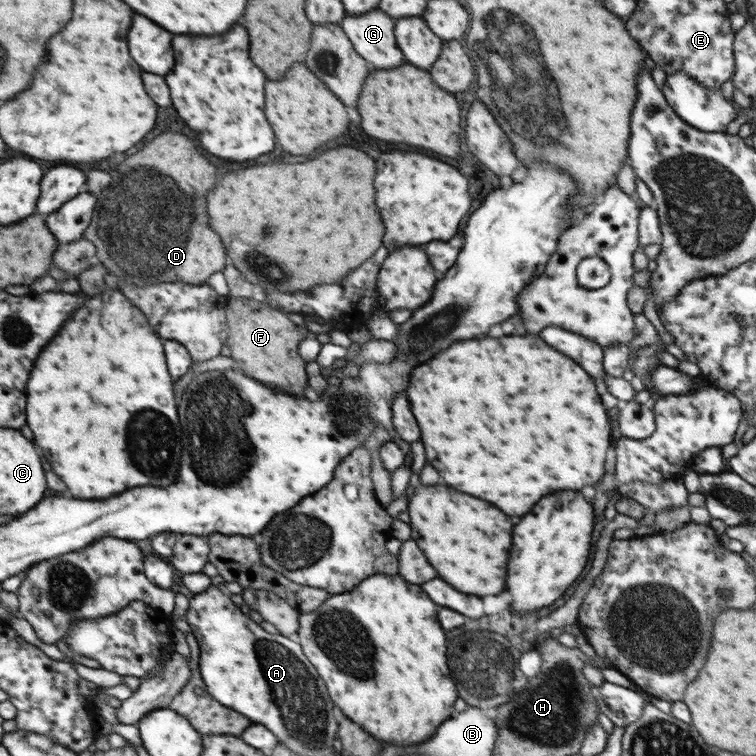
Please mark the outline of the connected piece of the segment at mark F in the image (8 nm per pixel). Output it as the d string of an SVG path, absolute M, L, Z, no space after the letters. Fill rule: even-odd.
M233 297L226 307L230 329L228 346L231 356L245 374L251 374L251 378L269 384L273 388L285 390L294 397L303 397L303 388L308 382L305 363L300 359L296 348L299 342L305 338L305 327L295 325L287 313L278 308L273 309L264 301L257 301L245 297Z

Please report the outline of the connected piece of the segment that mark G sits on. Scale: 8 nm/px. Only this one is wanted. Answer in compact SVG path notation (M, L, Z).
M373 9L369 13L346 15L339 22L342 30L347 30L354 50L373 68L385 70L403 64L401 48L394 38L394 19L382 10Z

